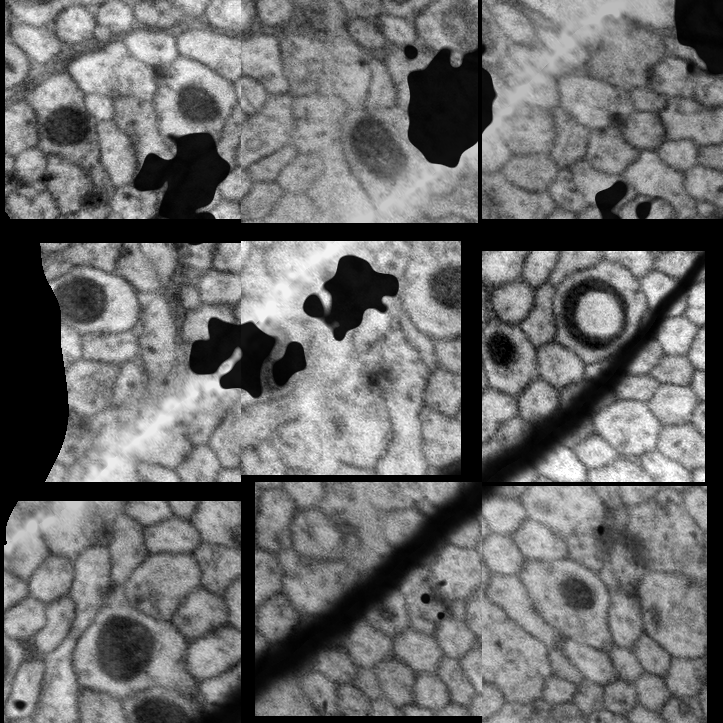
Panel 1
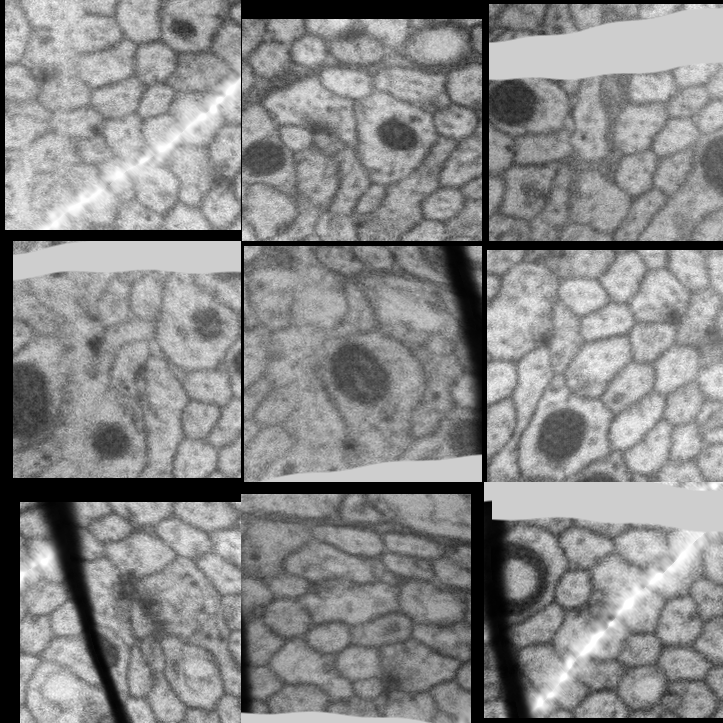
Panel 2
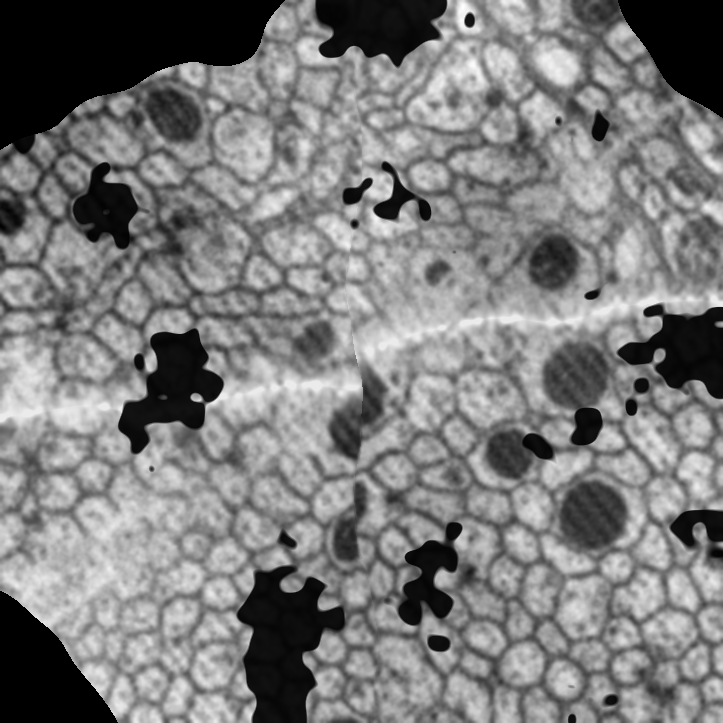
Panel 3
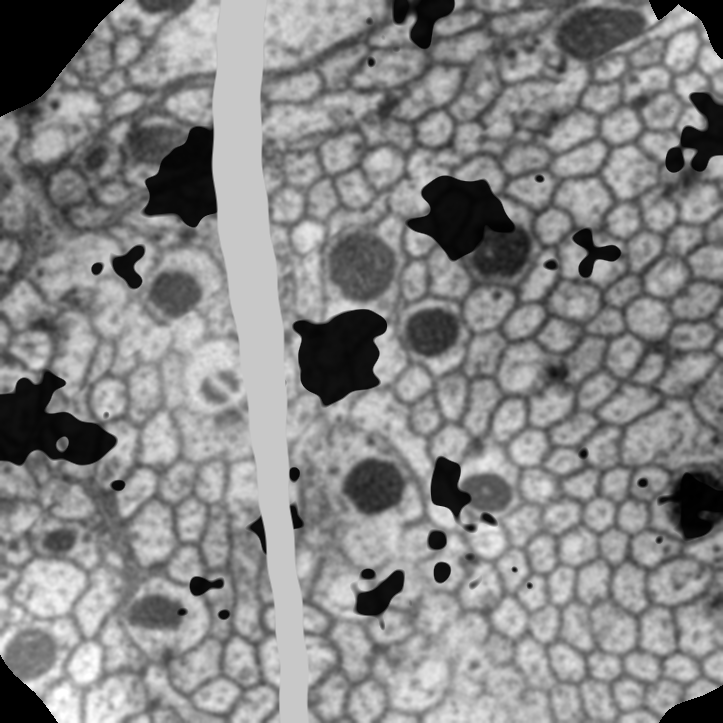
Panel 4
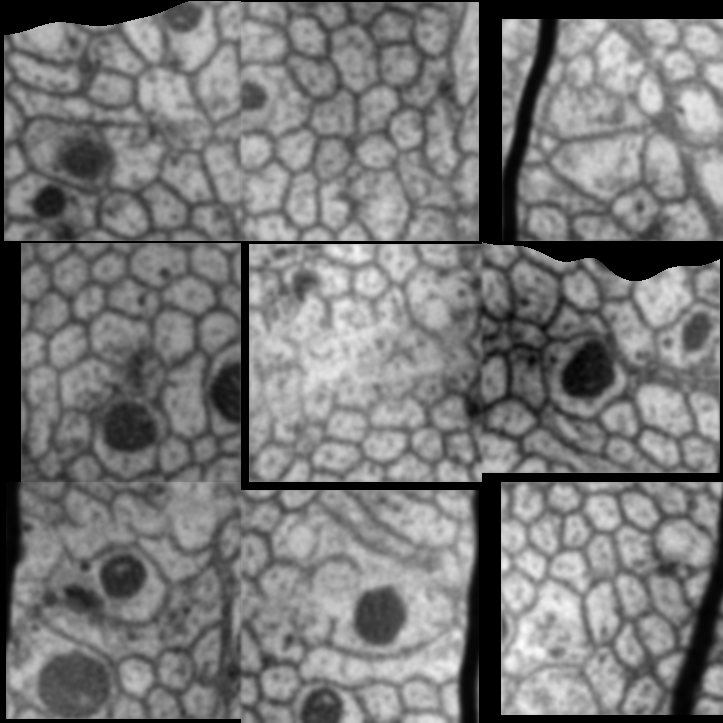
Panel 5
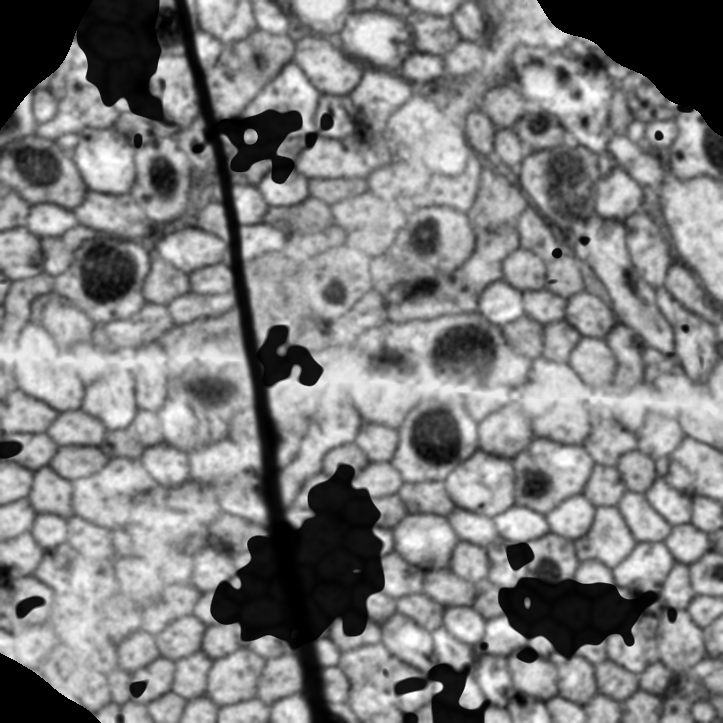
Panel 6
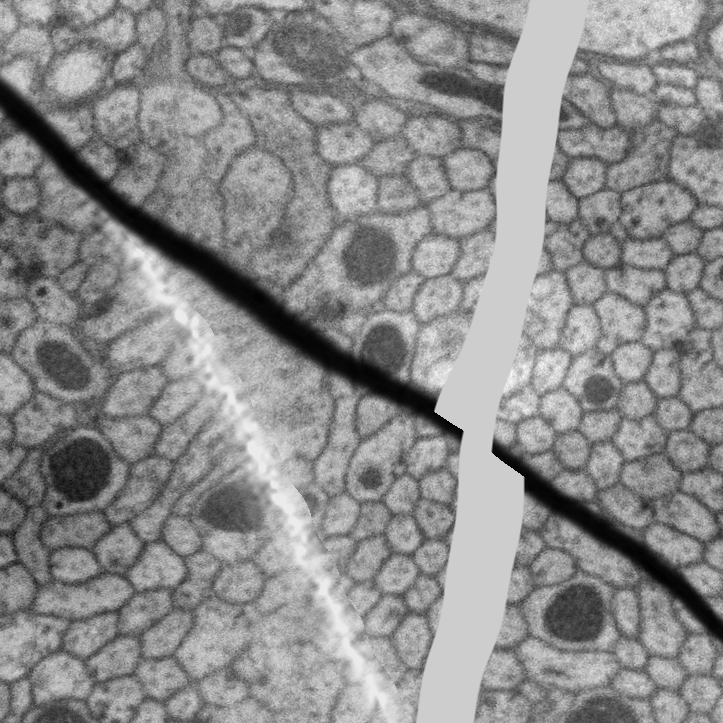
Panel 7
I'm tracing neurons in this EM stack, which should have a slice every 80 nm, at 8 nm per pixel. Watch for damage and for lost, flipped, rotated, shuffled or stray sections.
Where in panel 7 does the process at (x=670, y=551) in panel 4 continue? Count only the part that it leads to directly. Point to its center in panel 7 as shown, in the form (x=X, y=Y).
(x=507, y=627)

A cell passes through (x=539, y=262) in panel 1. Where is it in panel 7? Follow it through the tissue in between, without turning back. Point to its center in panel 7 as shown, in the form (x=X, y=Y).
(x=437, y=255)

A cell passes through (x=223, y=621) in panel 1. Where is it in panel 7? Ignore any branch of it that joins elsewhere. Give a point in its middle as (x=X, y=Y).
(x=119, y=658)

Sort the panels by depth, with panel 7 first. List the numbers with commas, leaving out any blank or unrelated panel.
7, 6, 5, 4, 3, 2, 1

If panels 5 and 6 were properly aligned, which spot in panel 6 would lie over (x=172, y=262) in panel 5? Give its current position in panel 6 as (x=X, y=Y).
(x=246, y=669)

